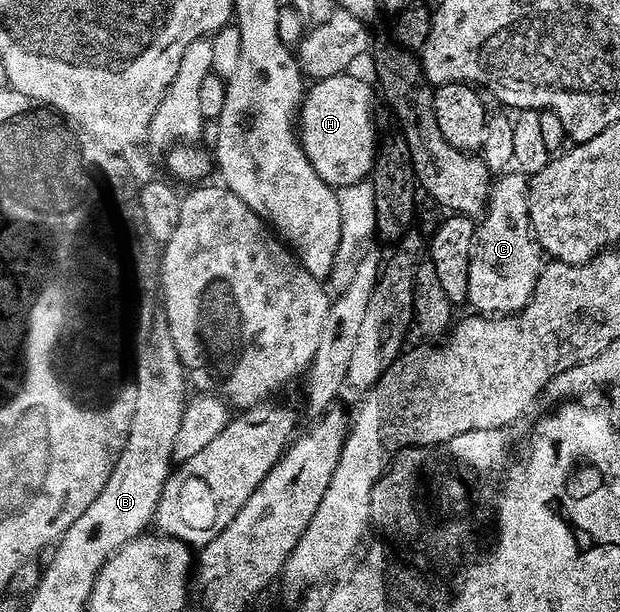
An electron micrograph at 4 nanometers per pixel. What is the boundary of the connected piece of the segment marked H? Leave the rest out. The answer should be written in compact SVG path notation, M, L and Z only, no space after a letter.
M354 73L311 82L302 96L300 138L304 153L324 182L341 189L347 183L365 180L373 172L376 158L369 85L357 79Z

